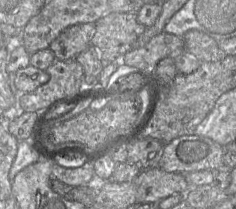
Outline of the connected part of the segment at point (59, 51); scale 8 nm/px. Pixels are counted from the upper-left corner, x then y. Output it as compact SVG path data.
M76 24L65 29L50 44L49 50L52 51L56 60L73 60L91 46L94 34L94 24Z

